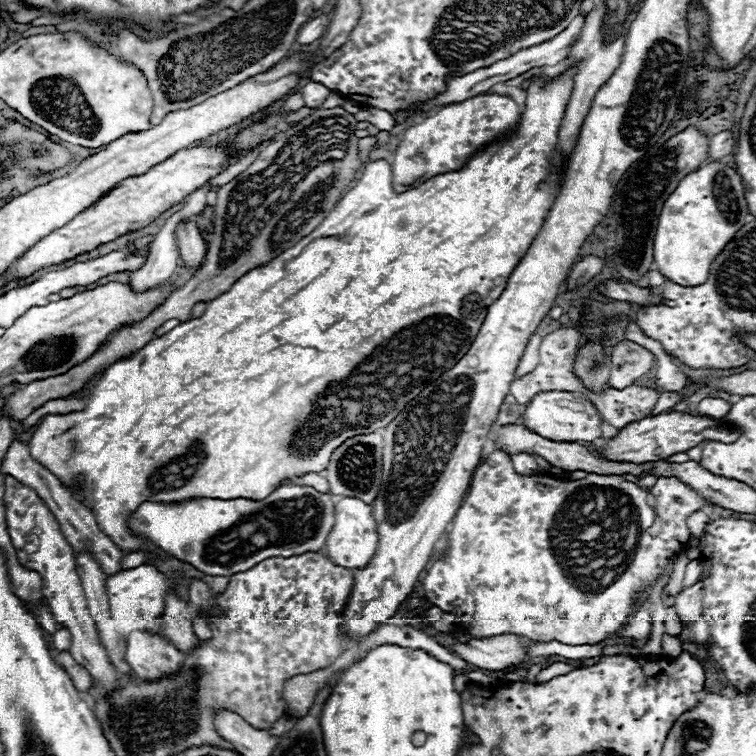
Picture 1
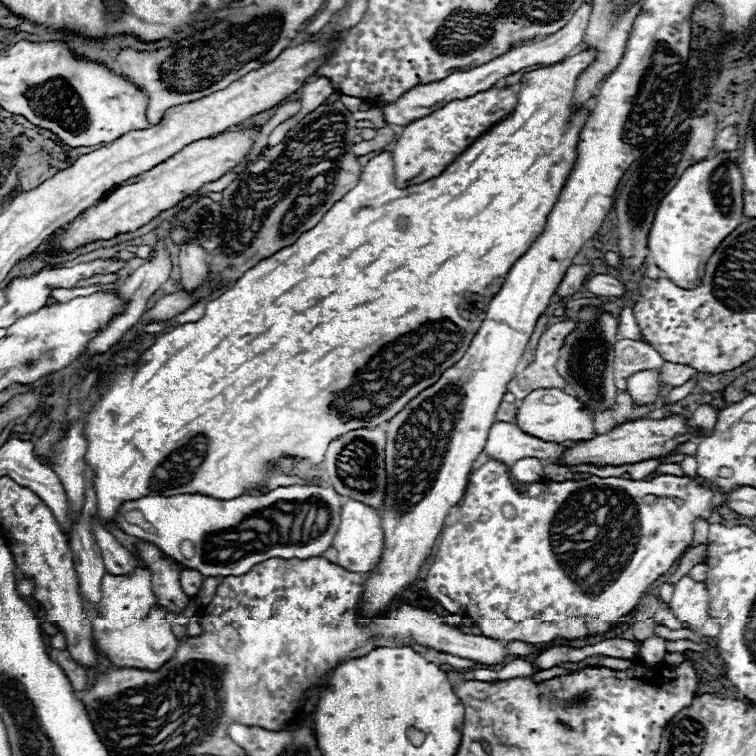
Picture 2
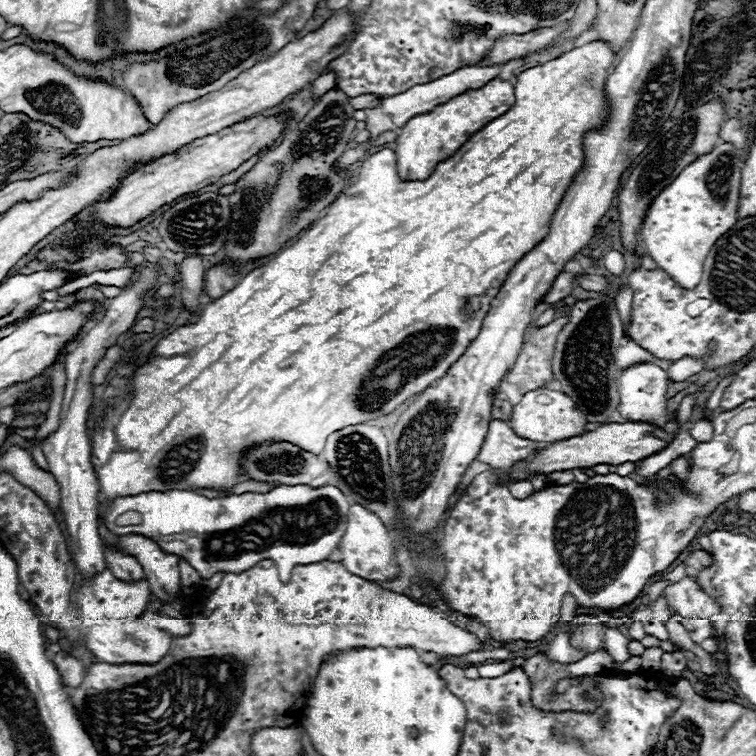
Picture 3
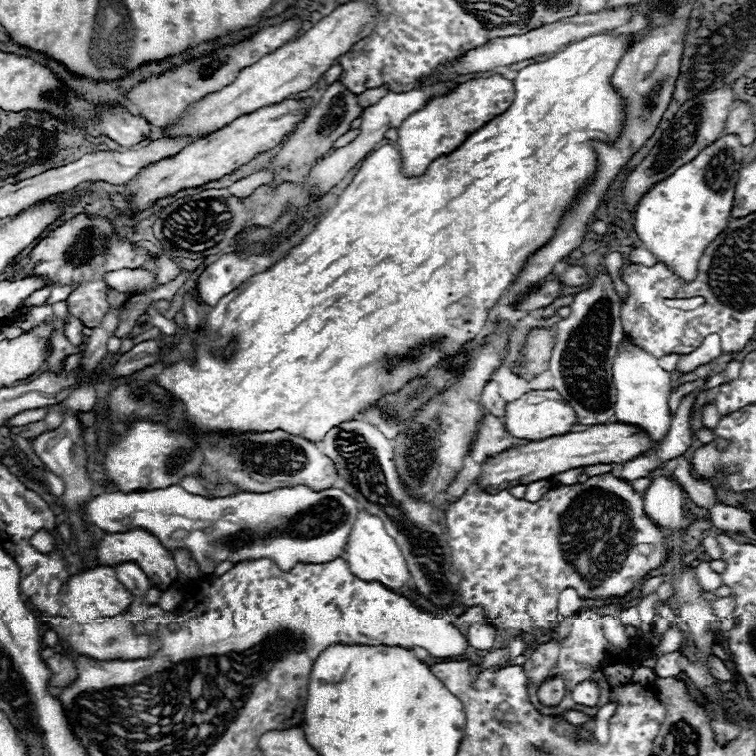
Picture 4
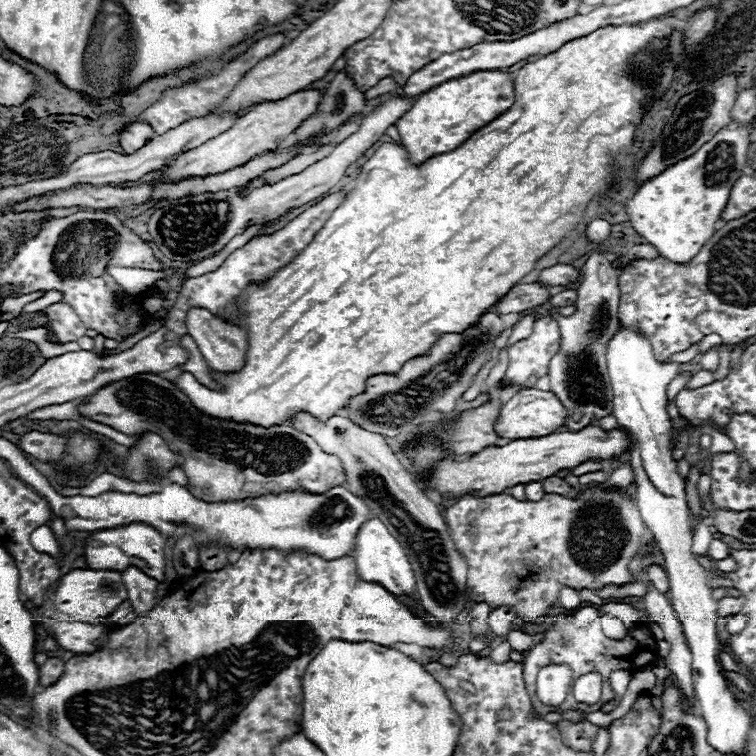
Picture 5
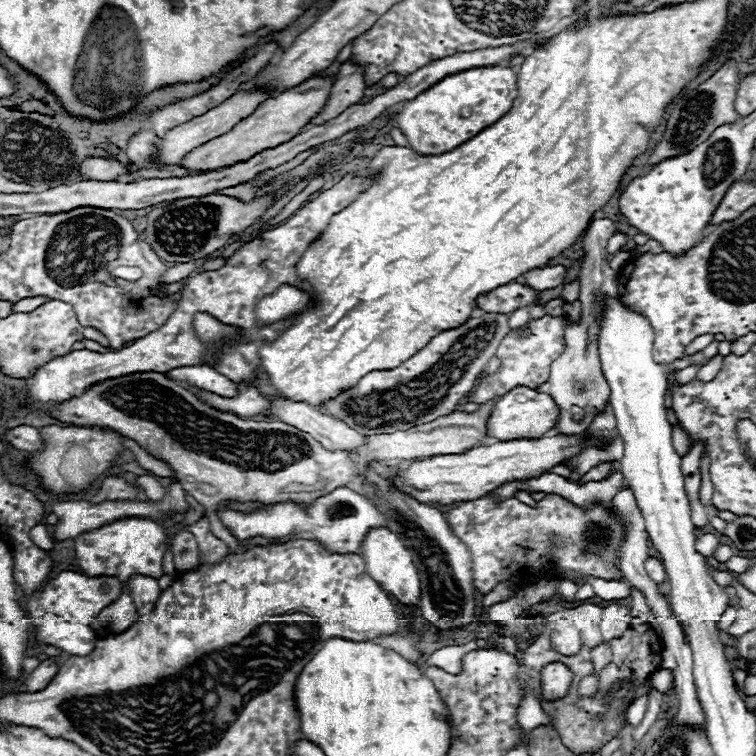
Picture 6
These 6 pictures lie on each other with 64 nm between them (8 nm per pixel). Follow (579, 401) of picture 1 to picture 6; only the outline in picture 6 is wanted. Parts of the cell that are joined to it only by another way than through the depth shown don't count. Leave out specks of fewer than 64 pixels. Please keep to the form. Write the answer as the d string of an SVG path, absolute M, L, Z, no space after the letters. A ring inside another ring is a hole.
M518 386L508 394L504 394L494 406L494 412L490 416L490 436L498 440L518 440L518 436L538 438L556 426L558 414L560 410L550 394L544 394L526 386Z

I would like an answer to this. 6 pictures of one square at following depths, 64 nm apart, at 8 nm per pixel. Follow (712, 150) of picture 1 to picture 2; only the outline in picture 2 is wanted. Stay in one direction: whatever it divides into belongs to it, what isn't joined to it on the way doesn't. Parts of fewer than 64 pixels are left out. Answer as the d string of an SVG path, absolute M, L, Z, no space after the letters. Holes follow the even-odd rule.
M728 126L720 130L714 138L714 152L724 152L724 150L738 150L740 148L740 136L736 126Z

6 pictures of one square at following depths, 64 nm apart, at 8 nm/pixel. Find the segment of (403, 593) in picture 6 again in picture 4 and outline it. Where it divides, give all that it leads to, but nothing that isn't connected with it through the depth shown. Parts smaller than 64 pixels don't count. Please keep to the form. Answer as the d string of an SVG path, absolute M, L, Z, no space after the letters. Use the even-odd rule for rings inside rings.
M364 510L358 512L358 518L350 530L350 536L348 536L348 544L346 544L346 550L344 550L344 556L342 556L352 574L366 580L366 582L382 582L384 586L396 590L400 588L408 578L408 568L406 568L406 560L402 556L402 550L398 548L398 544L394 542L392 536L388 536L382 520L374 514L368 514Z

